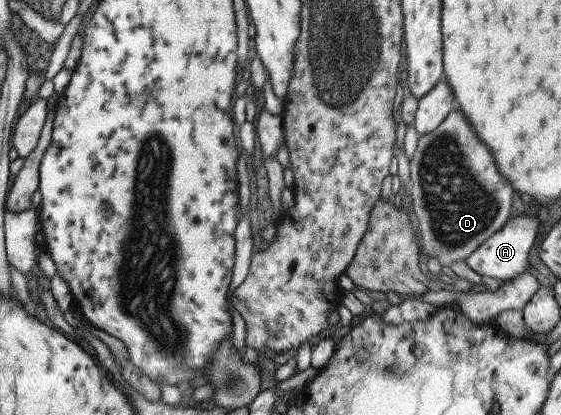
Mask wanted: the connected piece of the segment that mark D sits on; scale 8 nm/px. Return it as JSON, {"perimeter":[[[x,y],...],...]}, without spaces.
{"perimeter":[[[453,108],[435,130],[417,137],[417,146],[409,160],[409,191],[412,213],[416,217],[417,235],[420,237],[419,253],[423,261],[435,257],[440,265],[468,257],[488,237],[506,222],[513,189],[504,181],[490,157],[490,151],[480,143],[463,113]]]}

